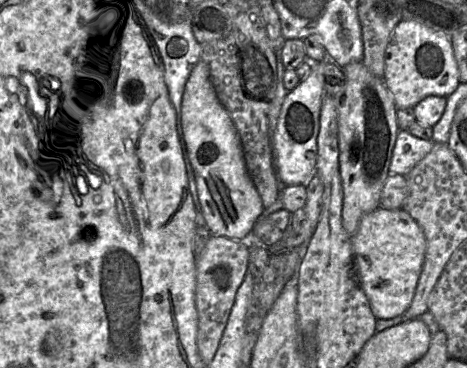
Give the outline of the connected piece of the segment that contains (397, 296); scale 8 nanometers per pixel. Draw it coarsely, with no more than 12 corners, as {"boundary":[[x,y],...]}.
{"boundary":[[403,209],[365,214],[351,236],[376,319],[409,308],[426,239]]}

